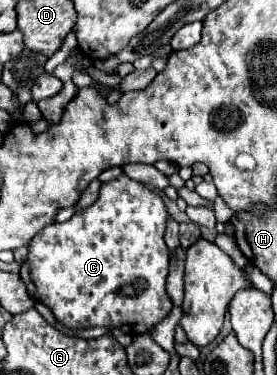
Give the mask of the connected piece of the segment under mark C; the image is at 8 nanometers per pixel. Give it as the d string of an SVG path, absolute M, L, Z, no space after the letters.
M121 174L117 180L111 180L111 182L107 182L107 184L101 186L101 194L99 194L99 198L97 198L91 206L87 206L85 210L77 210L77 212L75 212L67 222L63 222L63 224L53 222L53 224L45 226L41 232L37 232L37 234L29 240L29 244L27 244L29 254L27 254L25 262L21 264L19 276L21 276L21 280L25 282L29 296L31 296L33 300L45 304L45 306L53 312L53 316L57 318L57 322L63 324L63 326L69 328L69 330L85 330L85 328L105 326L105 328L125 328L125 332L131 334L131 336L145 334L145 332L149 332L153 326L157 326L157 324L171 312L171 308L173 308L173 302L171 302L171 298L169 298L169 294L167 294L167 290L165 290L165 280L167 280L167 270L169 270L169 248L167 248L167 244L165 244L165 240L163 240L163 232L165 232L165 222L167 222L167 218L169 218L169 214L167 214L161 198L159 198L157 194L153 194L153 192L151 192L147 186L143 186L141 182L135 182L135 180L131 180L129 176Z

